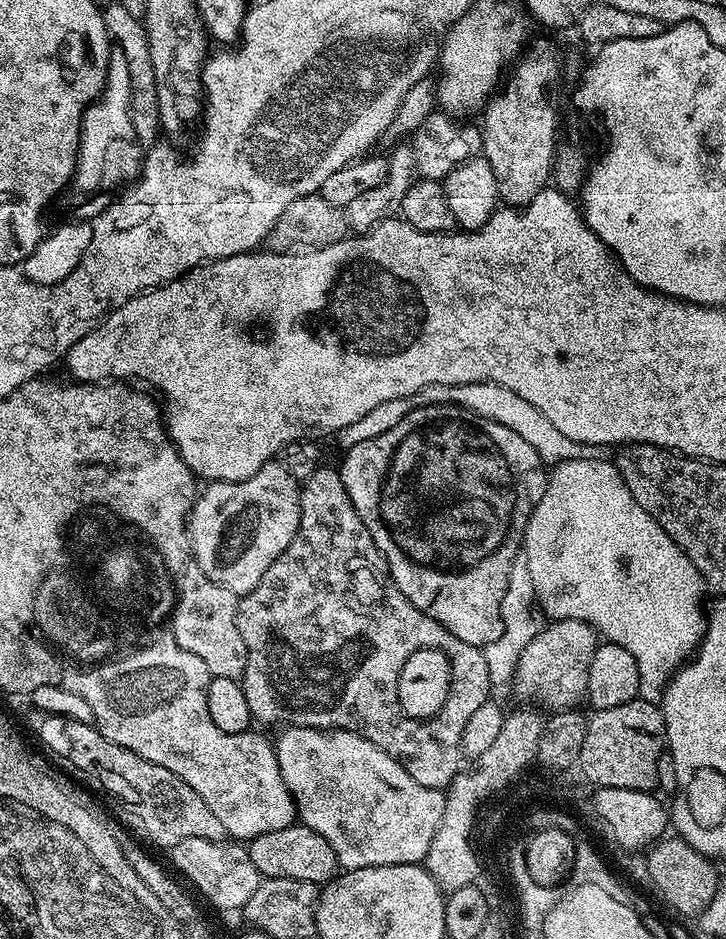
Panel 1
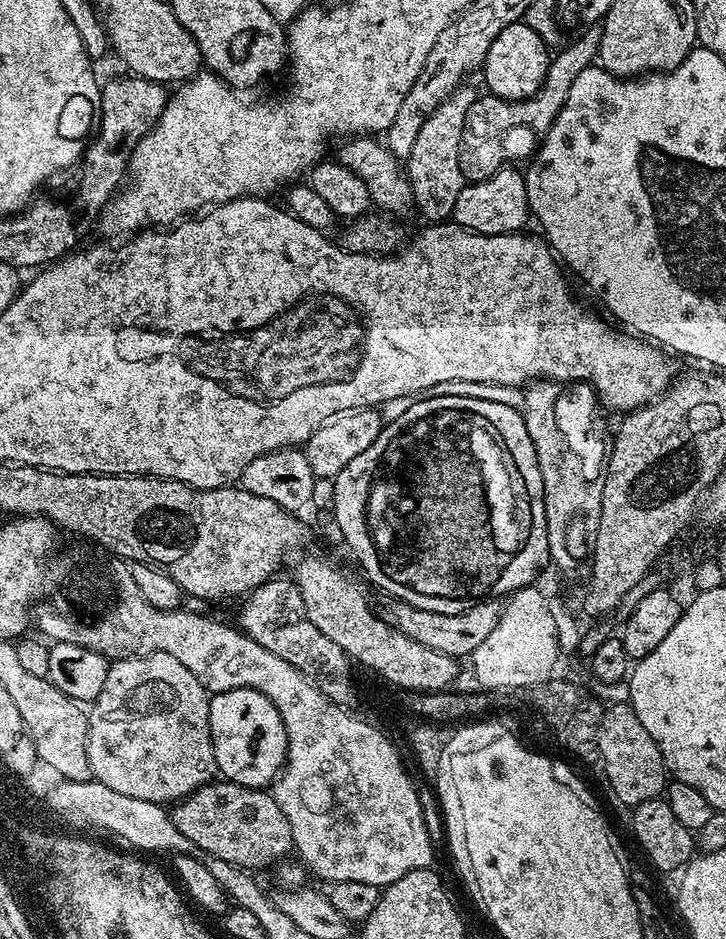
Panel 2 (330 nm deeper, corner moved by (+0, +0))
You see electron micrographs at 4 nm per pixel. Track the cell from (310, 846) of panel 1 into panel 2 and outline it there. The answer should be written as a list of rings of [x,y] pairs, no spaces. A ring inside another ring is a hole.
[[[214,778],[183,800],[175,801],[170,811],[174,826],[178,826],[178,830],[182,830],[182,834],[186,834],[186,838],[190,838],[190,842],[194,842],[194,846],[198,846],[204,856],[222,858],[226,862],[237,864],[239,868],[257,870],[256,868],[270,864],[276,866],[293,851],[290,822],[286,822],[286,816],[278,808],[271,791],[263,788],[247,788],[223,778]]]

